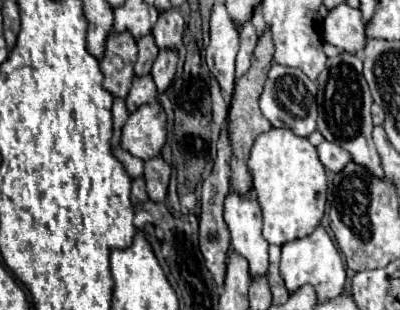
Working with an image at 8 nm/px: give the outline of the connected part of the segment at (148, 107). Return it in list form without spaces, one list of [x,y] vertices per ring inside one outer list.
[[[153,102],[145,104],[145,108],[137,108],[137,112],[133,112],[123,126],[121,148],[141,160],[151,160],[159,156],[163,144],[165,112],[161,104]]]

